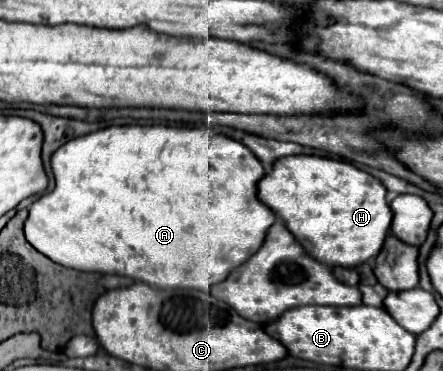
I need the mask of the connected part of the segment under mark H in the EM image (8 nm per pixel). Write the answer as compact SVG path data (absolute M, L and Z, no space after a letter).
M324 156L278 158L272 164L272 170L258 182L258 198L286 222L286 228L296 236L296 240L312 258L330 266L356 268L366 260L378 256L392 222L392 210L386 202L386 188L380 184L380 180L336 158Z

